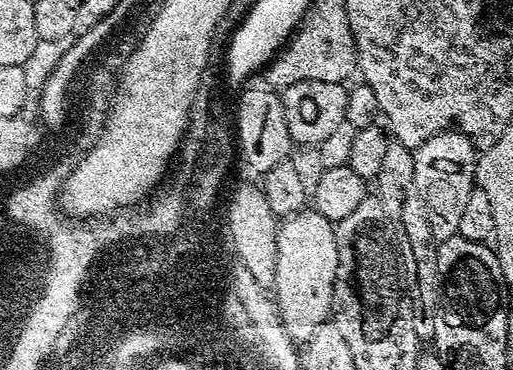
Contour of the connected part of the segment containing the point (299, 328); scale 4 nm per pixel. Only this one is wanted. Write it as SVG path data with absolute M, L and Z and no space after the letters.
M306 208L293 217L284 219L280 223L277 232L277 247L279 256L277 257L277 271L273 286L275 293L275 303L280 311L282 324L286 332L297 344L308 343L313 335L323 323L330 321L333 308L333 285L337 275L337 235L334 223L329 222L318 210Z

